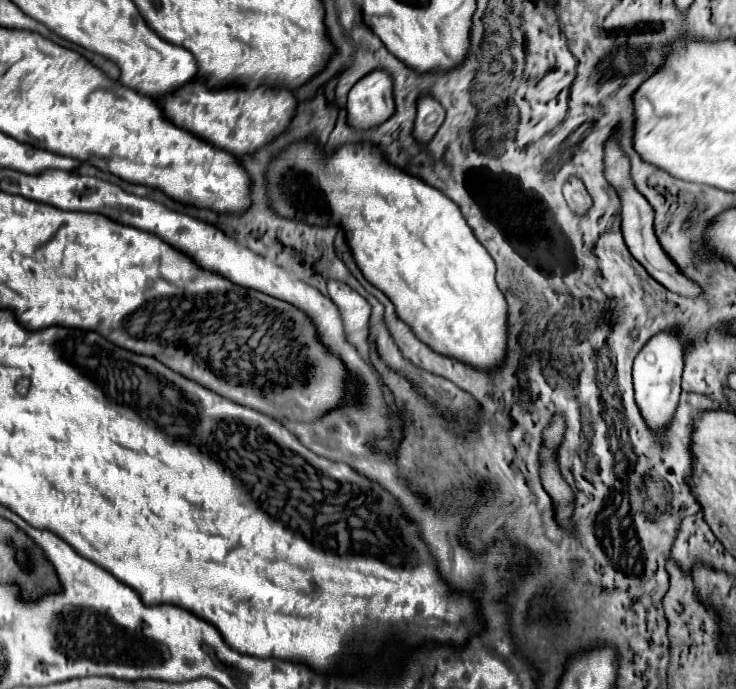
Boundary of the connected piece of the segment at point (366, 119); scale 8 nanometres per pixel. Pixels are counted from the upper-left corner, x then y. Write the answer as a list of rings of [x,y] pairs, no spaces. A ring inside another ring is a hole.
[[[374,70],[358,80],[348,94],[348,126],[370,130],[394,114],[392,80],[384,70]]]

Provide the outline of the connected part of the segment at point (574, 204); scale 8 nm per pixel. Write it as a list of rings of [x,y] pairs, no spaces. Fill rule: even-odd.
[[[568,182],[564,184],[564,198],[566,198],[568,206],[572,208],[572,212],[576,212],[576,214],[584,214],[592,204],[584,186],[568,186]]]

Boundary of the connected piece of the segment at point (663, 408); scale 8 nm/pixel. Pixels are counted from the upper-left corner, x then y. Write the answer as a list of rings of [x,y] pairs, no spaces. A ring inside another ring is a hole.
[[[662,332],[656,334],[634,360],[634,398],[646,426],[652,430],[656,438],[660,436],[664,438],[664,432],[668,432],[678,408],[682,356],[684,356],[684,346],[680,344],[680,340],[668,332]]]

